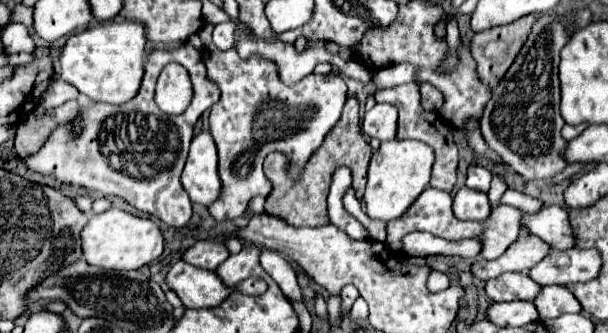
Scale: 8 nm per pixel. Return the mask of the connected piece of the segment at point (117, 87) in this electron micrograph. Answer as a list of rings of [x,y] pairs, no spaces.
[[[125,19],[97,23],[67,39],[59,57],[59,75],[93,101],[121,105],[139,91],[143,77],[143,49],[145,27],[141,23]]]

